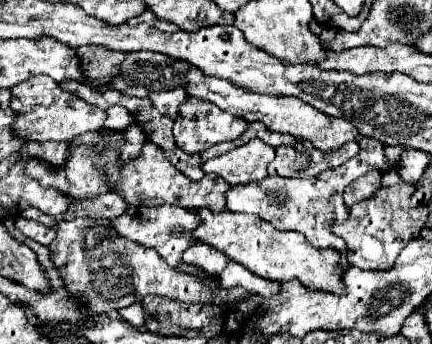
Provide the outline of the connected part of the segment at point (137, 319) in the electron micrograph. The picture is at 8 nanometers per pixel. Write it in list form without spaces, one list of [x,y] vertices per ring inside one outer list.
[[[132,304],[124,310],[120,310],[120,318],[130,322],[134,328],[142,328],[144,326],[144,308],[142,308],[142,304]]]

